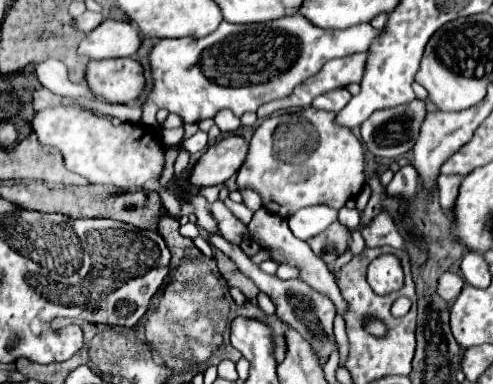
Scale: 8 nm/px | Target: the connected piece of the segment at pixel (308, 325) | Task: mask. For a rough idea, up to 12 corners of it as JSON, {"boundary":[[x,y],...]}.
{"boundary":[[208,243],[272,299],[276,315],[310,343],[320,365],[334,351],[330,299],[300,279],[266,275],[240,245]]}

